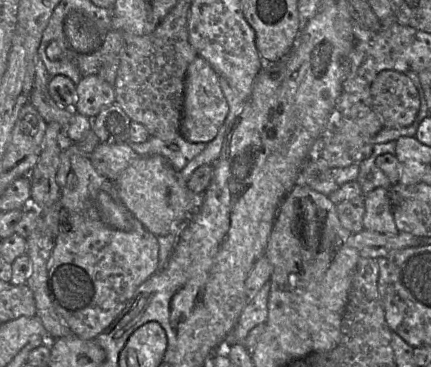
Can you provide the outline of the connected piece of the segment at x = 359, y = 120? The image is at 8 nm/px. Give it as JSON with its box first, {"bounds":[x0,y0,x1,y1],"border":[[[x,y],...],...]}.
{"bounds":[321,103,382,168],"border":[[[365,103],[354,104],[349,110],[342,113],[334,109],[329,116],[326,131],[322,135],[324,148],[321,157],[330,168],[359,164],[371,156],[375,145],[374,137],[382,128],[376,113]]]}

